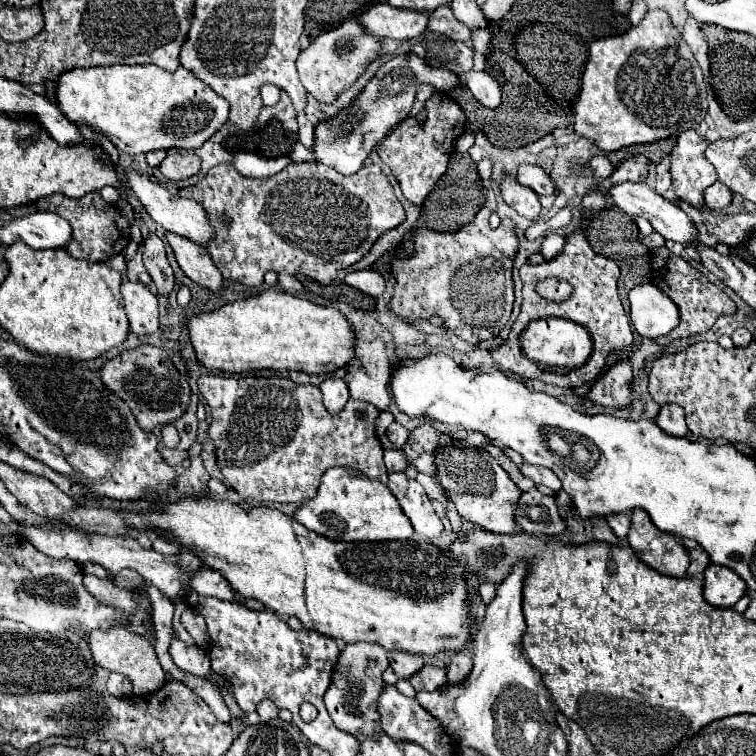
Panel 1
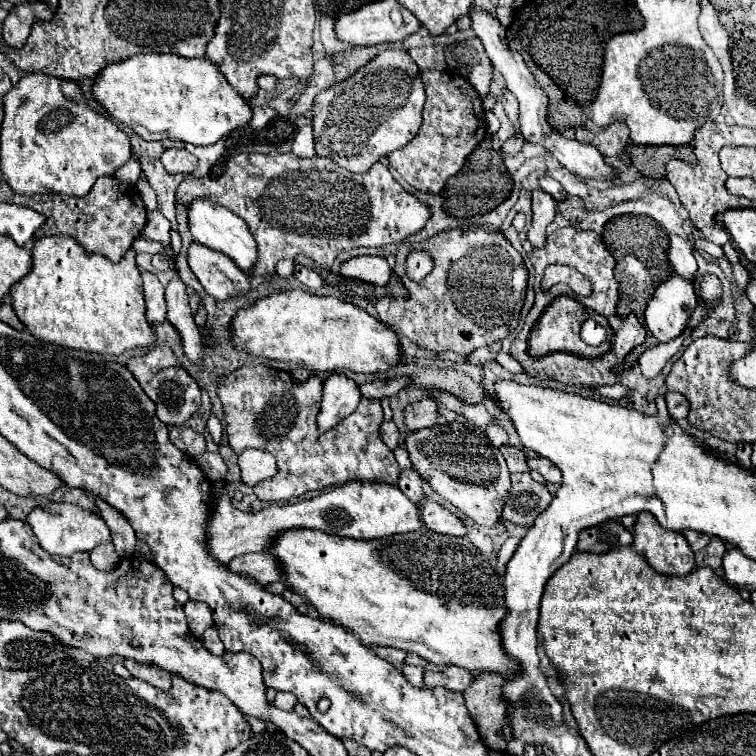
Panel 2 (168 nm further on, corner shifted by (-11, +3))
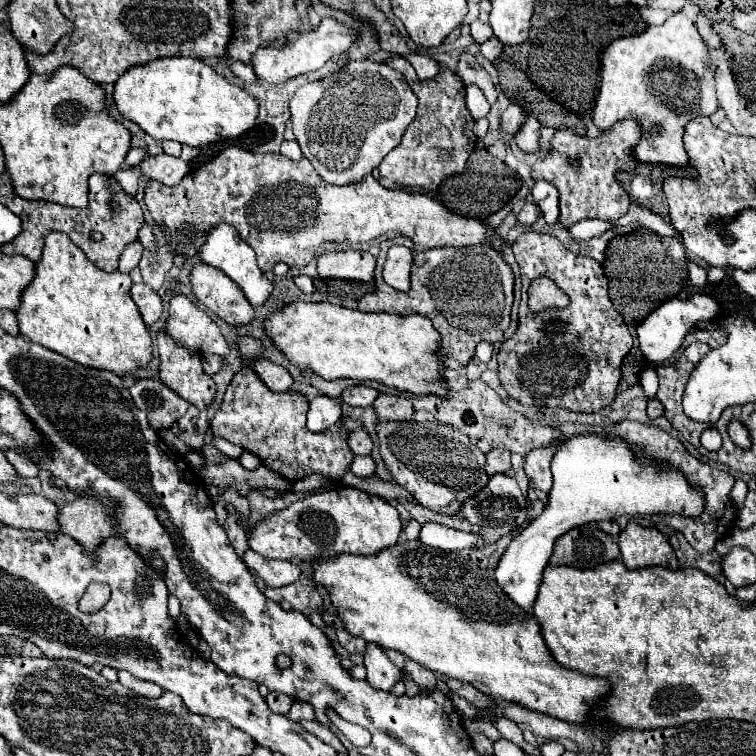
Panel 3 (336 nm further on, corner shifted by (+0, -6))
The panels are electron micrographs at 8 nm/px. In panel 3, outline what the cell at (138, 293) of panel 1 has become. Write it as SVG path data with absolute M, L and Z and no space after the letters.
M141 282L141 284L133 284L131 296L133 296L133 302L137 304L137 308L143 316L143 322L147 326L153 326L161 316L161 298L159 298L159 294L153 292L151 286Z

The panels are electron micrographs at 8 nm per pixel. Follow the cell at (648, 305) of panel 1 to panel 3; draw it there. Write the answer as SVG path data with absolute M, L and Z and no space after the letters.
M695 294L689 296L685 300L681 298L673 298L673 300L665 300L657 306L657 310L653 310L639 326L637 326L637 338L639 338L639 348L643 352L643 356L653 362L653 364L661 364L665 360L669 360L675 350L679 350L679 346L683 344L685 334L691 330L691 326L697 320L715 320L719 316L719 304L705 294Z

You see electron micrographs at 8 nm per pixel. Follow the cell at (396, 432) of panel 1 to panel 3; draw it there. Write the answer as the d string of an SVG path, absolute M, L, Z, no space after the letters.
M359 428L359 430L353 430L353 432L349 434L349 446L351 446L353 452L365 456L365 454L371 454L371 450L373 450L373 440L371 440L371 436L369 436L363 428Z

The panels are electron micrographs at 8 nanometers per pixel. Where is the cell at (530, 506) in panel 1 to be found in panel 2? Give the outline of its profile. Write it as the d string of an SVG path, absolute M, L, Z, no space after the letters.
M514 473L510 475L510 481L512 487L502 507L502 521L530 527L534 519L548 507L552 495L548 493L546 485L534 481L530 473Z

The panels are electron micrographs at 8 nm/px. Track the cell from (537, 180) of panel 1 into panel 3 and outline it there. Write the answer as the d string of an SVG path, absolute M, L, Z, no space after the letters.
M535 182L533 190L533 202L541 208L543 218L547 220L547 224L555 224L559 218L559 192L551 182Z

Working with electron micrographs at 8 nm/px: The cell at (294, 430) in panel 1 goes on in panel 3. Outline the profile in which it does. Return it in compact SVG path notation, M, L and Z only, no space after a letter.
M245 366L227 386L223 402L211 420L211 432L231 444L241 446L247 452L253 452L267 468L281 472L281 476L285 476L289 482L297 482L309 474L321 474L331 482L341 482L355 458L347 444L349 430L345 428L345 420L349 416L343 414L333 428L321 434L313 434L305 426L305 414L307 398L303 394L273 392L255 374L253 368Z

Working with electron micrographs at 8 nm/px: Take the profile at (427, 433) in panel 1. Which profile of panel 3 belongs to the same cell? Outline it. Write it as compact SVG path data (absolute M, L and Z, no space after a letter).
M381 394L373 404L379 420L393 420L393 422L405 422L413 420L413 404L409 398L403 396L387 396Z

